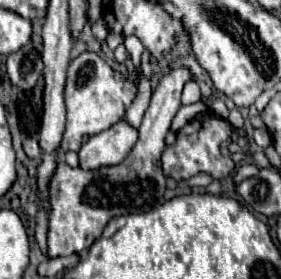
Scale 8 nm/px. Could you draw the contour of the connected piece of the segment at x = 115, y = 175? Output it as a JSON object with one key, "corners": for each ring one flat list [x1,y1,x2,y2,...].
{"corners":[[187,66,171,68,161,76,153,90,151,104,145,112,139,128,139,140,129,156,109,168,97,172,85,172,61,162,49,184,49,258,83,254,101,236,105,224,119,214,139,214,155,208,165,192,165,176,161,172,161,152,165,148,165,134,173,116,181,108,181,92,187,82,193,80,193,72]]}

